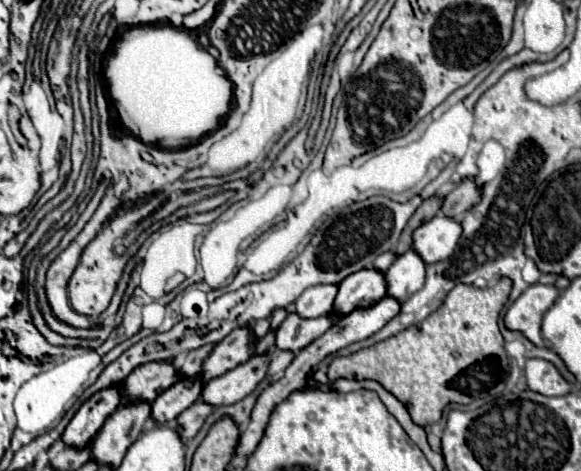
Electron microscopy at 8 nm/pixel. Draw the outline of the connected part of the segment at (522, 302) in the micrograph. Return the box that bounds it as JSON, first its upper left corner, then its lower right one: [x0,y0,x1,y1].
[504,283,558,347]

